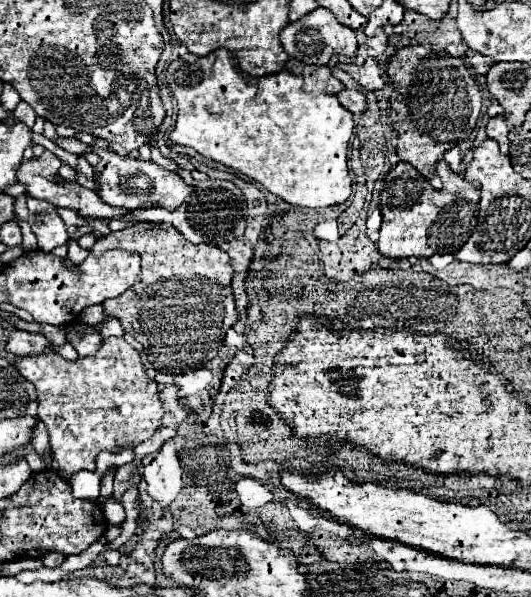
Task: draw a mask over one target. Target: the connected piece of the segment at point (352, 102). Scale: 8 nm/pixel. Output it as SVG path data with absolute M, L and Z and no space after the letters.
M344 88L344 90L340 90L336 96L338 96L340 104L342 104L346 110L350 110L352 114L362 114L364 110L368 110L366 96L364 96L360 90L348 90L348 88Z

